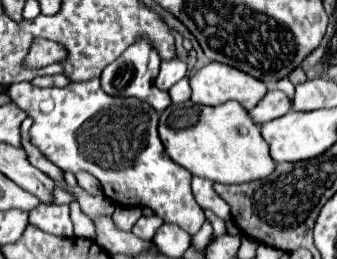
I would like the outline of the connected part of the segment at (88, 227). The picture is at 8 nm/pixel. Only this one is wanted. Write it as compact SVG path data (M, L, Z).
M70 204L70 216L72 216L72 222L74 222L74 234L76 236L82 236L82 238L90 238L90 240L96 240L96 228L94 228L94 222L88 220L88 216L80 210L78 204Z

